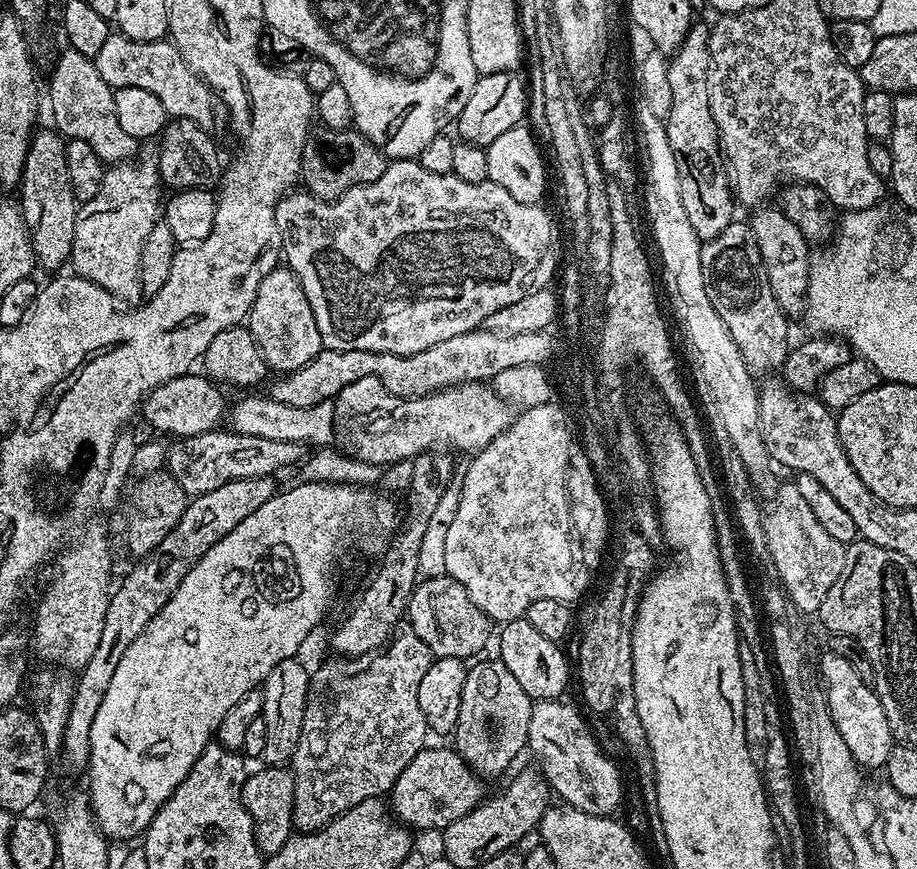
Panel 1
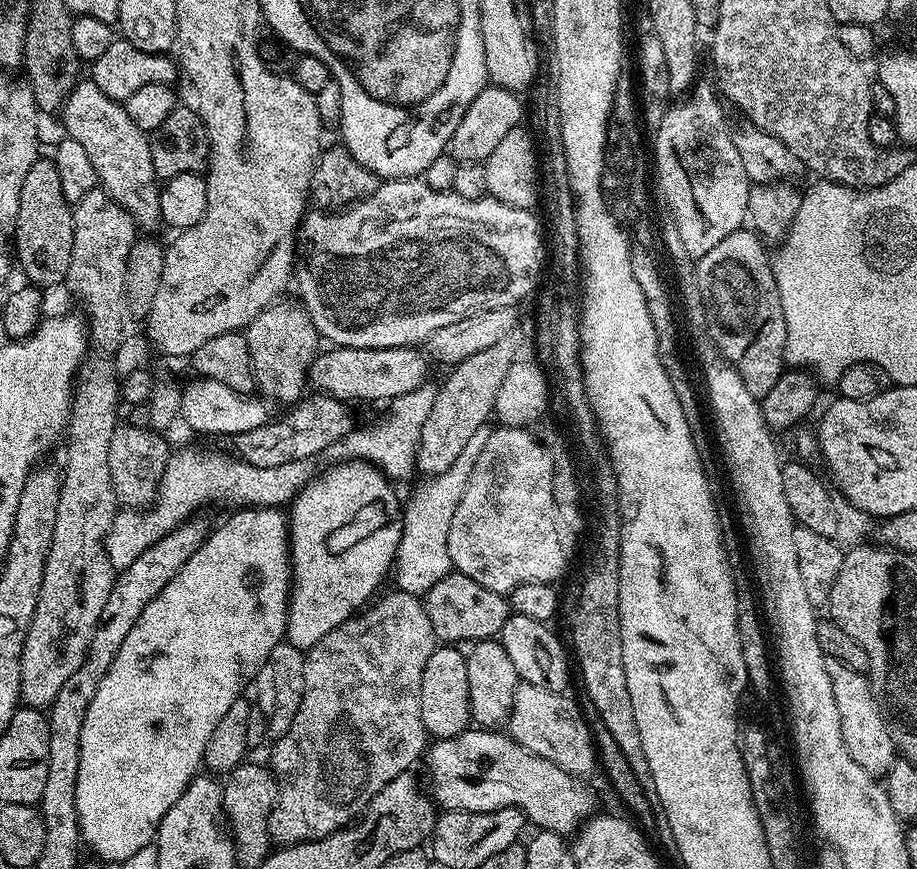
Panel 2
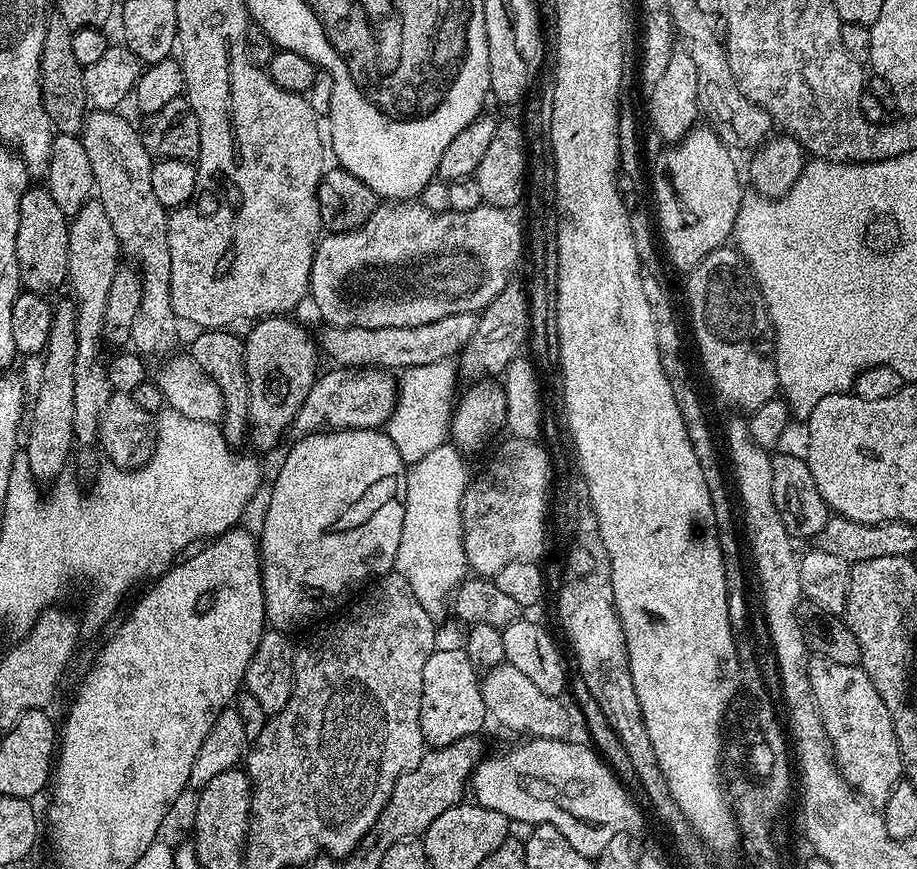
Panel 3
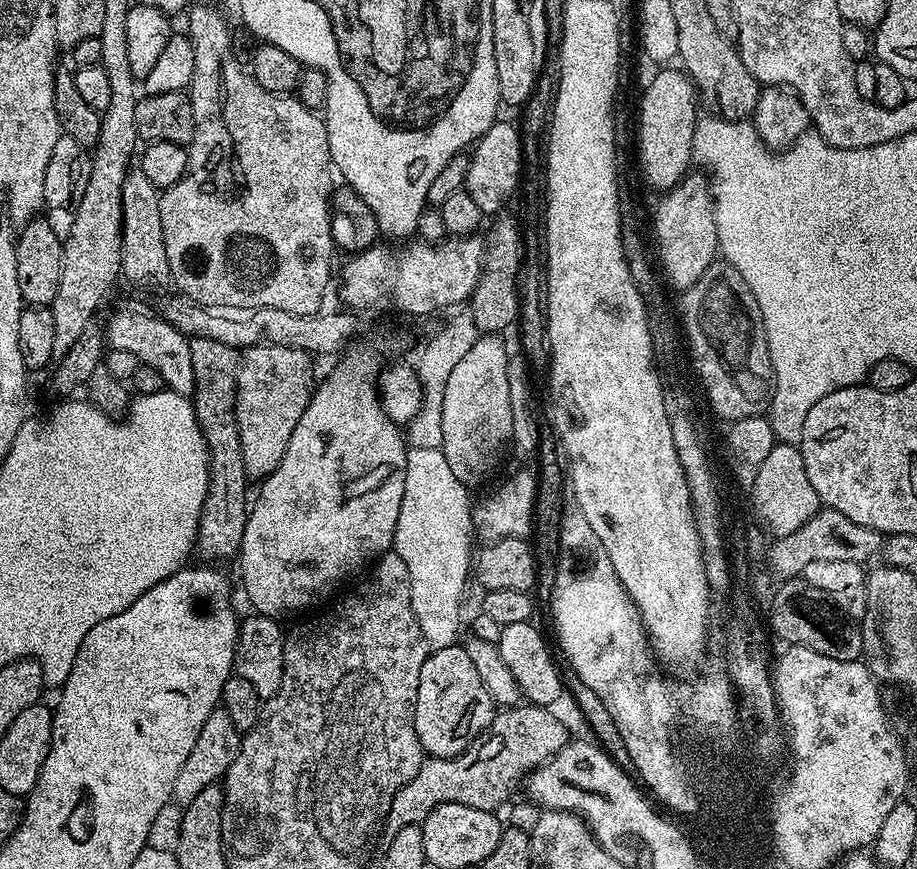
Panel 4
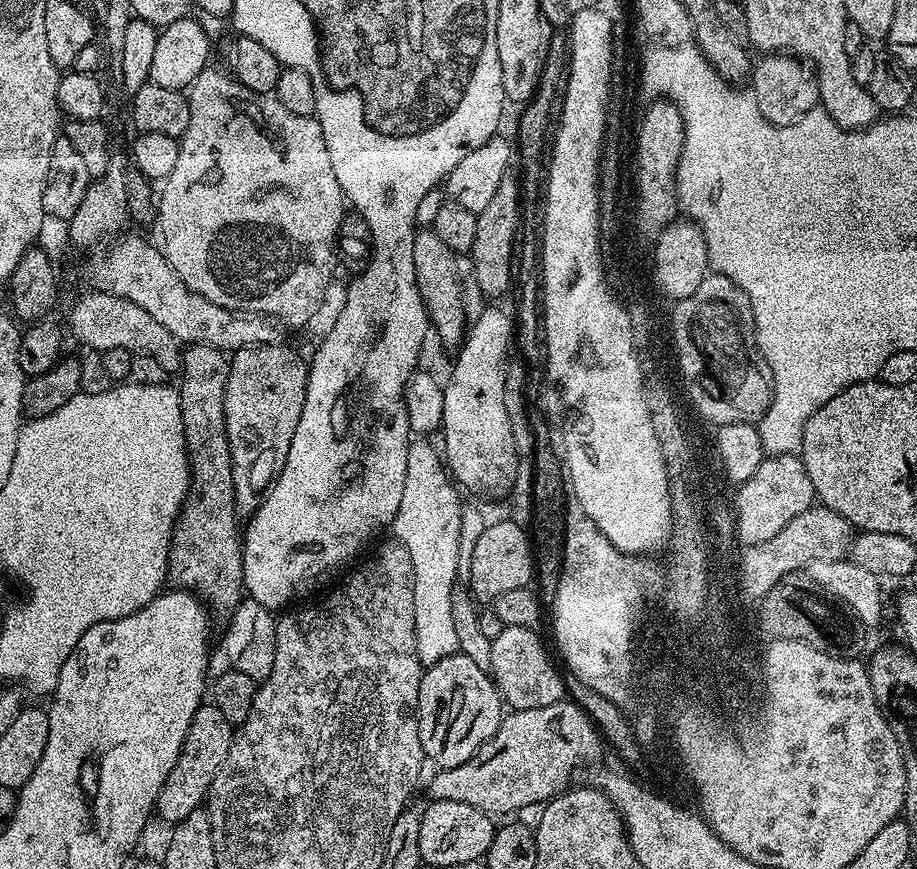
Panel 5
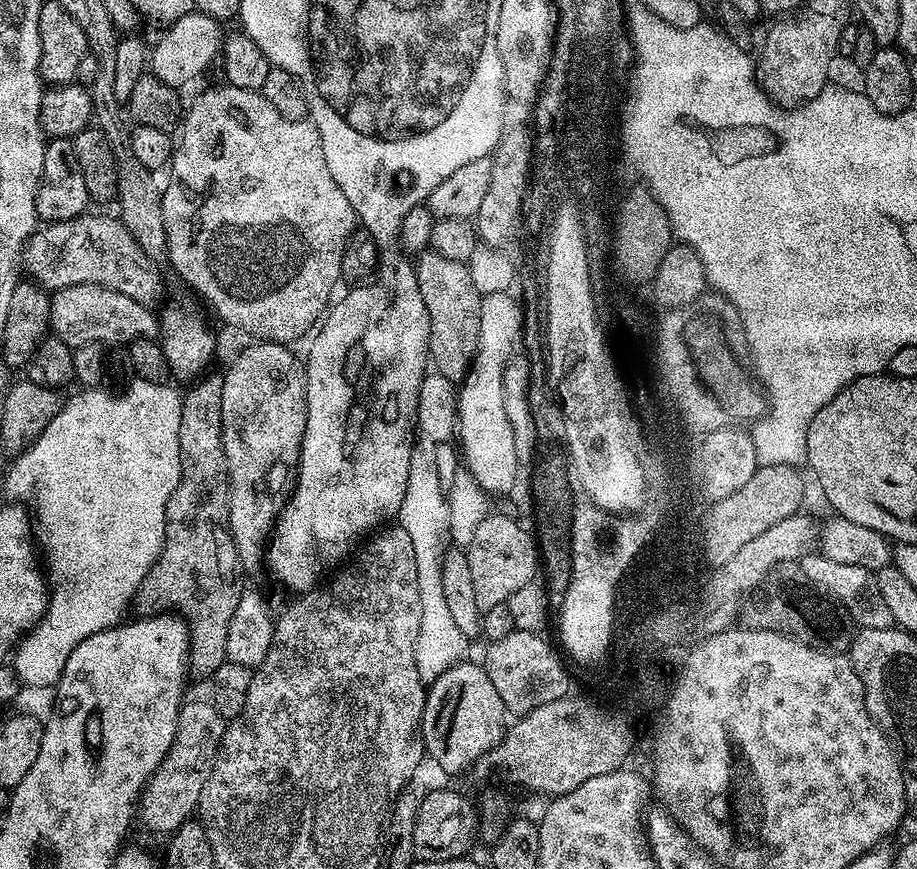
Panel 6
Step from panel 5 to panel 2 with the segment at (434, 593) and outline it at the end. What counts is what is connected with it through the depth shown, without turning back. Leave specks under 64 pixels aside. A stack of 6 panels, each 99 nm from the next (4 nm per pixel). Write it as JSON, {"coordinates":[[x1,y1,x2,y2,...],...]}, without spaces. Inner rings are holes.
{"coordinates":[[491,427,480,428,478,434,474,434,470,437,470,442,466,442,466,446,458,454,458,458,454,458,454,466,450,466,450,470,446,470,442,474,425,479,423,481,424,485,413,494,412,501,409,504,407,501,406,509,402,514,404,529,402,530,400,545,396,551,396,562,394,565,394,576,400,579,399,587,403,591,417,594,426,593,430,590,430,586,434,586,434,582,438,582,443,576,453,571,450,550,448,549,450,518,454,518,454,510,458,506,458,502,464,493,466,482,470,478,470,470,474,470,474,462,478,462,478,454,482,454,482,450,486,446,491,433]]}

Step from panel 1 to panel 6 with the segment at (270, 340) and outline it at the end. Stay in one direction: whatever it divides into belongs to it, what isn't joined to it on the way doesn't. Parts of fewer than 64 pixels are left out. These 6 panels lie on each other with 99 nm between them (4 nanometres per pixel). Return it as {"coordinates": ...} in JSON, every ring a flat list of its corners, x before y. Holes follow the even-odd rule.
{"coordinates":[[252,342,249,348,244,348,232,360,232,365,222,372,224,385,222,386,222,426,224,427,224,453,228,459,228,531,232,534,232,541,236,547,236,552,240,555,241,565,245,569,256,568,266,556,266,545,270,540,270,533,275,529,278,517,286,505,285,493,290,488,290,476,280,468,272,468,268,472,268,464,292,464,295,465,300,458,300,443,306,430,308,421,308,378,306,375,305,365,298,357,292,353,291,347,283,344,273,344,271,342]]}

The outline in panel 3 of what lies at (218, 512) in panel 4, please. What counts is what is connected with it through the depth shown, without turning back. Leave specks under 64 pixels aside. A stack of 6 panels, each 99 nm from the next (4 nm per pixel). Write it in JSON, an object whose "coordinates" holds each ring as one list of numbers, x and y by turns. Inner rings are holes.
{"coordinates":[[200,330,192,340,190,354,198,366,218,386,224,403,224,414,219,421,220,432,226,438,226,442,233,446,245,443,249,435,248,426,248,379,246,378,246,366,244,365,244,342,232,330]]}

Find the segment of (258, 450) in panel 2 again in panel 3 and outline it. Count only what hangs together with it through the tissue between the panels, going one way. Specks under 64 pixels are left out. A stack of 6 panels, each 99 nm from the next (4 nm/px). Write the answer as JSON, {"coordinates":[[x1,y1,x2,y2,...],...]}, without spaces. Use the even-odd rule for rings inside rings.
{"coordinates":[[329,367,329,372,321,371,316,377,306,402,296,415,295,431,300,434,320,429,337,428,380,428,387,425,396,409,398,380,391,371,383,368,341,368]]}

